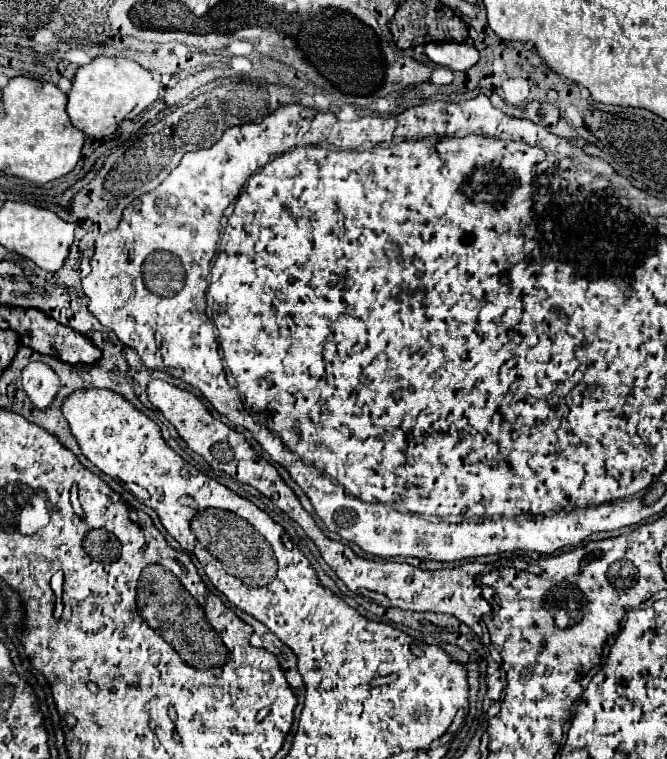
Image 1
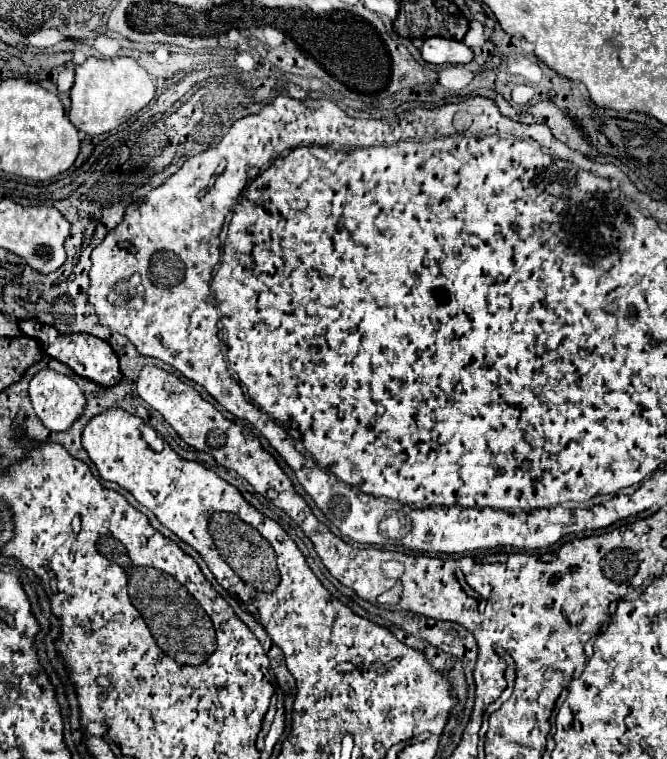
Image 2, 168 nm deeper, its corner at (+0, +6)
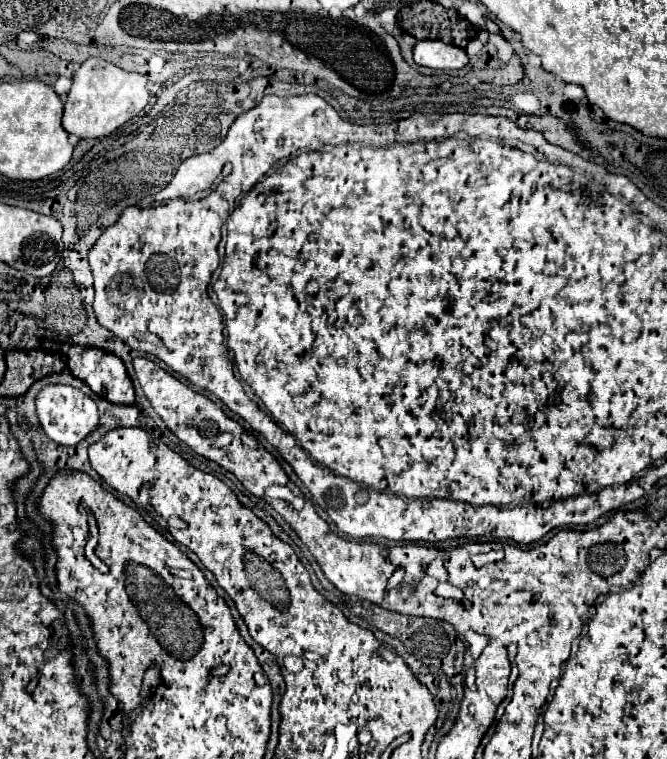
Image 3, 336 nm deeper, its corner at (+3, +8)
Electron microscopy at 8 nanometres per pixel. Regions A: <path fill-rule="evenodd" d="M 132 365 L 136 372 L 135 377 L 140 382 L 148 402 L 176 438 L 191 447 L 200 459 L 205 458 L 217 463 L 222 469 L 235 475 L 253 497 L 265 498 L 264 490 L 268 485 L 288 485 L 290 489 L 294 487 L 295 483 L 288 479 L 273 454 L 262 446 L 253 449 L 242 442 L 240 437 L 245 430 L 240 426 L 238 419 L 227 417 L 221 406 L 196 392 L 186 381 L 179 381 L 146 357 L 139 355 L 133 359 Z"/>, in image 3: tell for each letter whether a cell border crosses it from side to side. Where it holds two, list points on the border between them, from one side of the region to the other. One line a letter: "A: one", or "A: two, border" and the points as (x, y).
A: one

